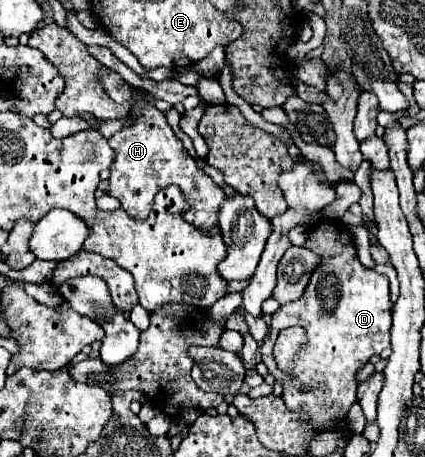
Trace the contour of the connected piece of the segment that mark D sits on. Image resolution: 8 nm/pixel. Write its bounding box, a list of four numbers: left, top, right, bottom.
[261,219,391,431]

